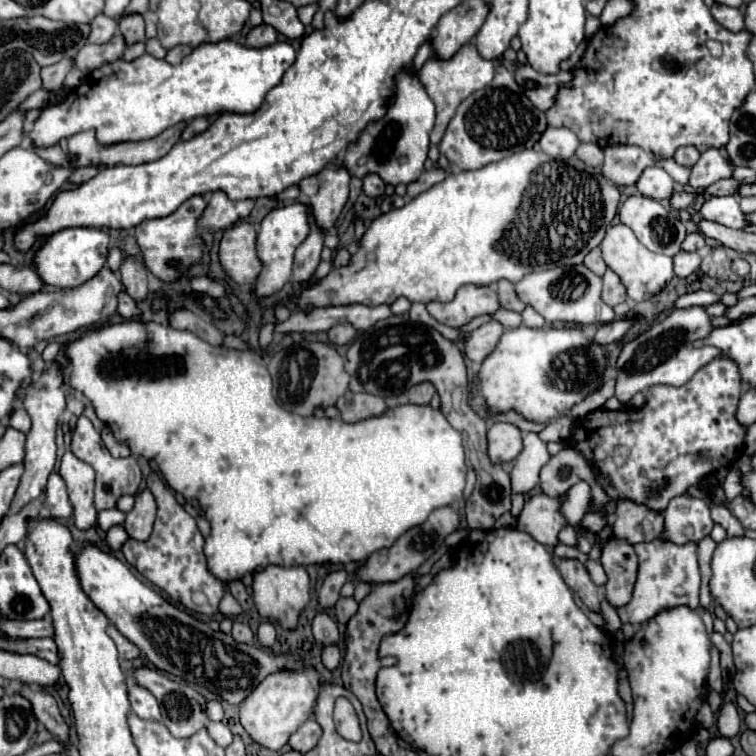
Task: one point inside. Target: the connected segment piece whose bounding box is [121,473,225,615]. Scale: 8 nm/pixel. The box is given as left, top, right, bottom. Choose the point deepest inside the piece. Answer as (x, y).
(172, 558)

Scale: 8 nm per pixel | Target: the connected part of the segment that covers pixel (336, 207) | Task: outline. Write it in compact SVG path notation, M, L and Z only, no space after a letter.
M331 161L323 171L299 181L297 187L305 193L319 227L329 229L337 221L349 197L349 179L351 173L339 161Z

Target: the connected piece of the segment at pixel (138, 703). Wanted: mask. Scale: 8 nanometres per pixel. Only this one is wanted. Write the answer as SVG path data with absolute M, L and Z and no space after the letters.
M141 685L129 687L129 701L131 709L141 717L141 719L151 719L151 721L161 721L161 709L153 693Z

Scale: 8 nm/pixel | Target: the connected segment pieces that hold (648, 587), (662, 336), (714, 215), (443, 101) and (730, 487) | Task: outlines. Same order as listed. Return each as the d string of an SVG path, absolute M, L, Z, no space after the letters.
M653 539L649 543L637 543L633 547L639 557L639 577L635 583L631 603L617 609L621 623L643 625L647 619L651 619L651 615L657 615L663 607L689 605L691 609L697 609L699 585L701 585L699 563L697 563L697 543L689 541L685 545L675 545L671 541Z
M693 305L685 309L673 309L661 323L655 323L649 331L629 341L617 359L619 379L615 386L615 397L619 399L619 403L625 407L635 393L657 383L679 387L687 383L697 369L717 357L723 357L717 347L695 347L695 341L705 339L713 329L715 327L711 325L711 317L705 307Z
M709 197L701 207L701 217L731 229L745 229L751 225L739 209L739 201L735 197Z
M473 43L463 45L451 59L443 61L437 57L431 57L419 71L419 79L425 85L429 97L433 99L437 107L437 117L435 117L435 127L431 131L431 141L439 141L443 137L443 131L447 129L449 115L455 115L455 109L459 107L461 99L469 97L473 91L483 89L487 83L491 83L495 73L495 61L493 59L483 59Z
M727 473L725 481L723 481L723 491L725 491L725 497L727 497L727 503L731 499L735 499L737 495L743 493L743 485L741 485L741 475L739 473Z

